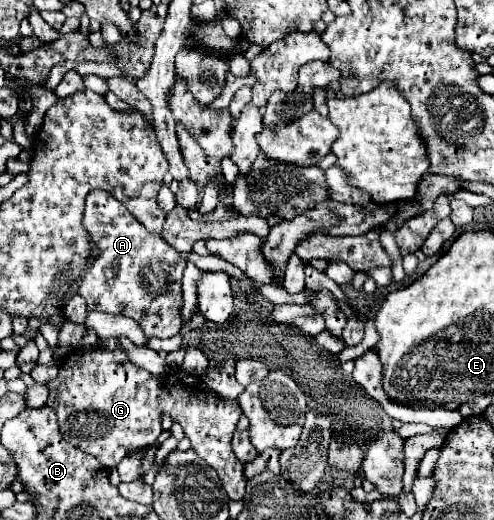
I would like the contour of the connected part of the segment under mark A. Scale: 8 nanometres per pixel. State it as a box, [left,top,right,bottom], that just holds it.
[79,191,185,339]

